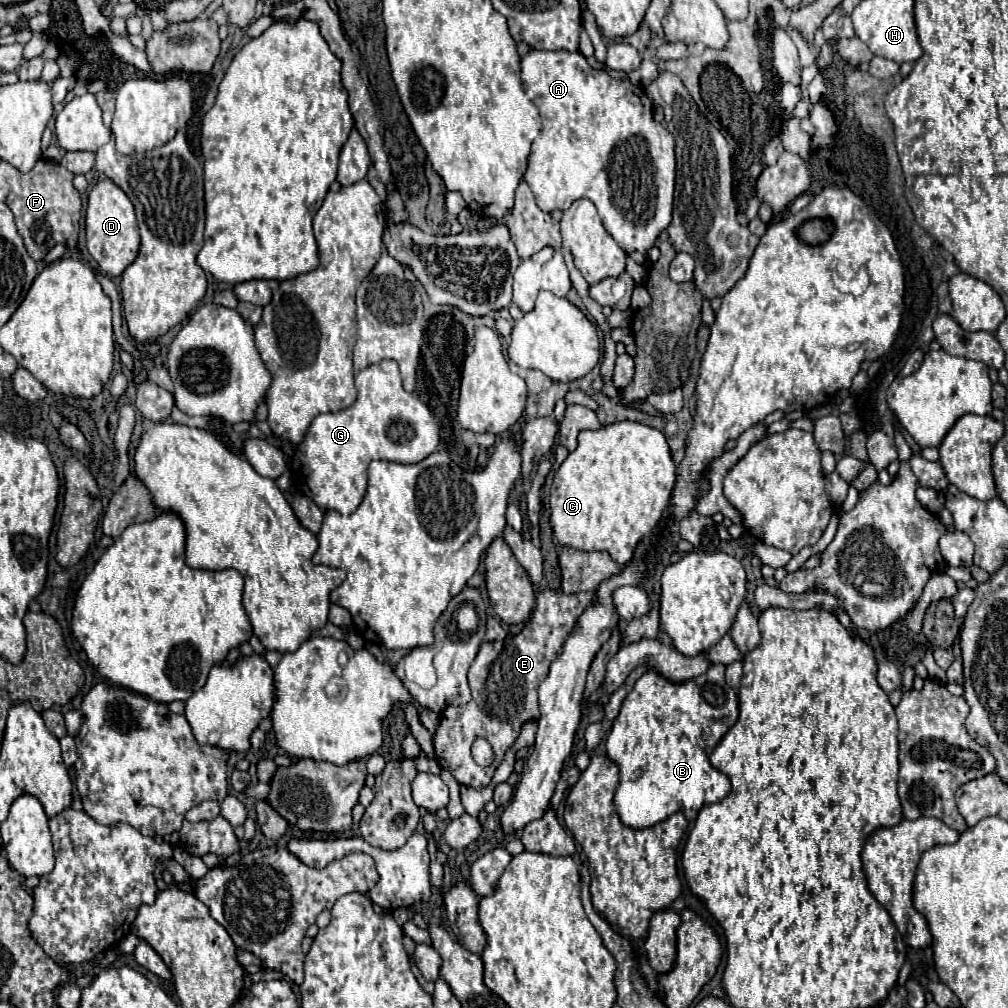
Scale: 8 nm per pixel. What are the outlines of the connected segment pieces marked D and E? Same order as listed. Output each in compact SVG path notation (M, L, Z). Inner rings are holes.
M101 180L89 192L89 204L85 214L87 250L99 264L99 270L107 276L121 276L123 270L137 258L139 252L139 228L135 210L127 194L111 180Z
M541 590L537 594L537 604L531 620L523 626L523 630L517 636L505 638L499 650L491 646L491 642L485 642L479 648L479 654L469 668L471 702L457 708L447 706L447 710L443 710L441 714L443 718L433 736L439 766L449 770L459 784L477 790L487 786L503 754L513 746L515 738L519 736L521 726L529 720L539 718L537 688L547 678L547 670L551 668L551 662L559 656L559 650L567 640L567 634L575 630L579 614L583 614L583 610L587 610L587 606L591 604L595 604L593 592L563 594L555 590ZM475 738L485 738L493 746L495 760L489 766L475 764L471 756L471 744Z

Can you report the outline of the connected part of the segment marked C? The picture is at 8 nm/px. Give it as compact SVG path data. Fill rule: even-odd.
M615 422L601 426L599 430L583 430L579 434L579 446L565 458L555 472L549 506L551 506L551 528L553 536L561 546L591 552L603 550L623 568L627 566L641 542L647 542L665 514L671 492L675 488L675 464L671 460L665 436L639 422Z

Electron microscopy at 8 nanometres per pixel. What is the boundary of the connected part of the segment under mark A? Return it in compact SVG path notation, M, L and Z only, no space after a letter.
M531 50L521 58L521 80L525 94L539 108L543 130L531 146L525 182L535 194L537 206L543 212L567 210L573 200L589 198L605 230L627 252L645 254L655 238L669 226L675 190L675 138L653 120L653 102L643 86L629 80L615 80L605 70L595 70L587 64L581 52L567 50Z

